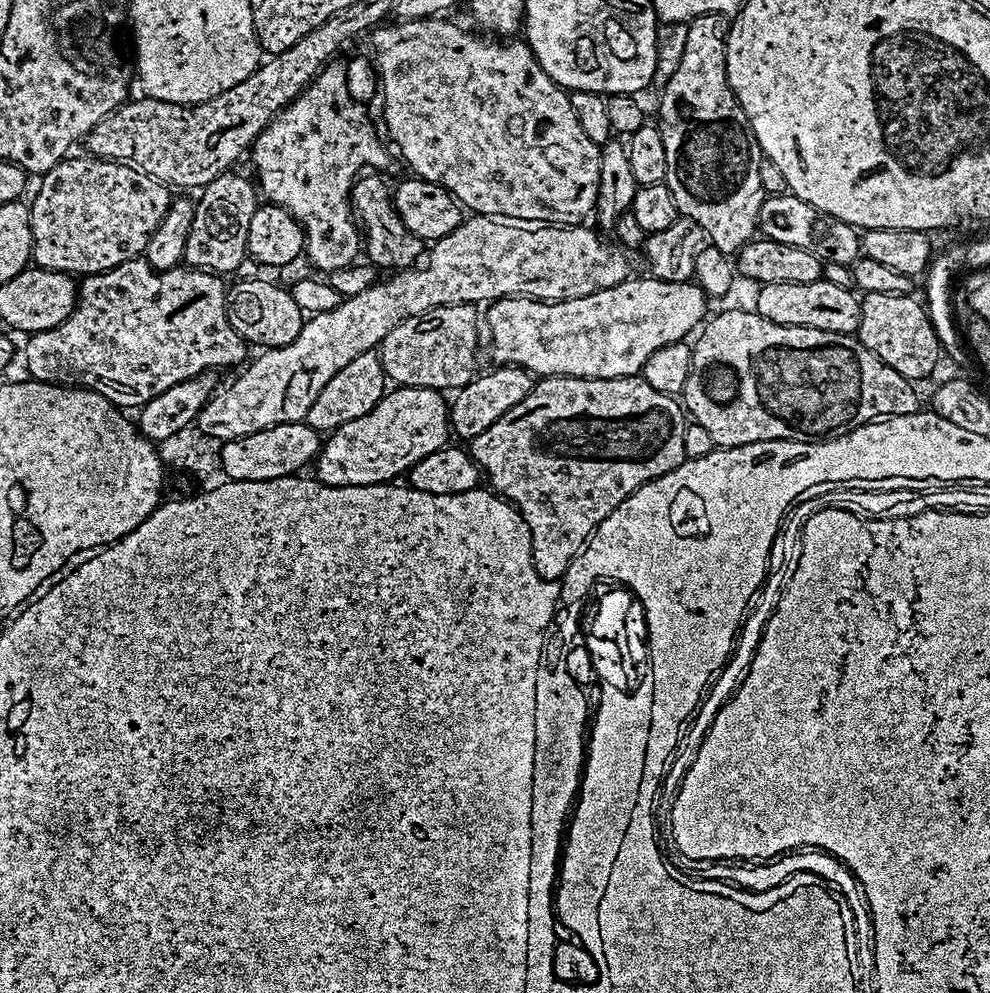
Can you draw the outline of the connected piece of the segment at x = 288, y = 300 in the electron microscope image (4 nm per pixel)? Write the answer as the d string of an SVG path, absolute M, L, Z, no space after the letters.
M264 278L236 280L233 285L226 292L228 321L232 329L249 345L261 344L259 347L267 350L281 348L298 338L298 334L304 329L306 316L294 302L287 287L279 288Z

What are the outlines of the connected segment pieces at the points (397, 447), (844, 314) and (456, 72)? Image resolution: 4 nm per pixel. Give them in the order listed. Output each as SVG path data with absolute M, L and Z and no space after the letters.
M393 387L385 391L384 397L362 418L354 418L354 422L346 422L337 428L323 441L319 456L314 461L315 479L321 484L338 486L366 486L367 484L386 484L403 477L426 454L434 454L449 443L450 437L450 404L443 400L441 393L435 388Z
M823 278L809 284L765 284L756 296L755 311L772 323L784 324L790 328L817 328L827 332L855 333L860 327L860 300L852 288L843 288Z
M425 18L423 20L405 20L403 22L392 22L389 28L380 26L375 29L376 32L372 36L372 44L376 47L376 56L374 55L375 63L384 71L384 80L382 76L382 96L384 92L384 124L388 127L388 136L394 143L400 147L400 156L406 163L412 167L411 175L413 177L425 180L431 184L442 186L446 191L452 195L456 203L463 206L469 213L479 214L482 216L494 216L503 218L509 222L539 222L544 226L576 226L584 220L587 216L591 217L596 211L596 199L599 194L599 172L600 172L600 149L601 145L590 142L590 138L586 138L586 130L582 130L582 126L578 122L578 118L572 109L572 101L569 93L557 81L551 80L548 77L548 72L542 70L542 66L536 60L536 55L528 47L527 43L520 42L520 44L508 44L512 42L500 42L504 44L495 44L492 40L483 40L480 36L475 36L472 32L467 32L464 28L459 28L456 24L451 24L450 21L444 20L448 18Z

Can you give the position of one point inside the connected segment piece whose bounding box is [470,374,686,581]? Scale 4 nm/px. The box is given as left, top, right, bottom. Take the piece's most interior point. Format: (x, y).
(569, 453)

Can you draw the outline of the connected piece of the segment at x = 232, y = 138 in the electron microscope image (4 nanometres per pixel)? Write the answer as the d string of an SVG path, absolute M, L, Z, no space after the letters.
M363 15L333 16L288 52L265 59L250 78L201 104L189 106L151 98L129 99L88 133L87 151L101 160L123 162L173 189L203 189L205 184L229 171L235 165L232 163L251 149L264 127L290 101L304 93L325 63L339 53L336 51L365 28Z

